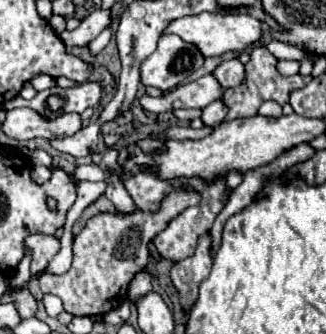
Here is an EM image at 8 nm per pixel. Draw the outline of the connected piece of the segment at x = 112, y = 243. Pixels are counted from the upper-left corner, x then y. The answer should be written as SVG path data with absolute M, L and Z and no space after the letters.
M173 189L165 195L159 211L141 211L119 215L119 213L99 213L87 221L87 225L73 239L73 265L67 273L55 275L43 271L39 277L39 287L43 293L53 293L63 301L67 313L77 317L105 315L117 309L127 299L127 289L131 279L147 265L149 249L147 245L157 237L171 219L175 219L183 209L197 205L201 193L191 189Z

